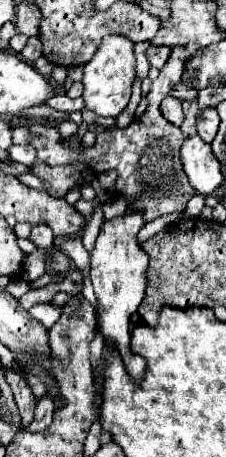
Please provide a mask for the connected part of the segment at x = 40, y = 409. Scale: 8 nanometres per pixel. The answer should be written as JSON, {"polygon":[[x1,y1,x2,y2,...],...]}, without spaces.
{"polygon":[[42,397,36,405,36,411,34,411,34,419,30,425,24,427,24,431,44,431,50,423,52,423,52,415,54,415,54,403,50,397]]}

